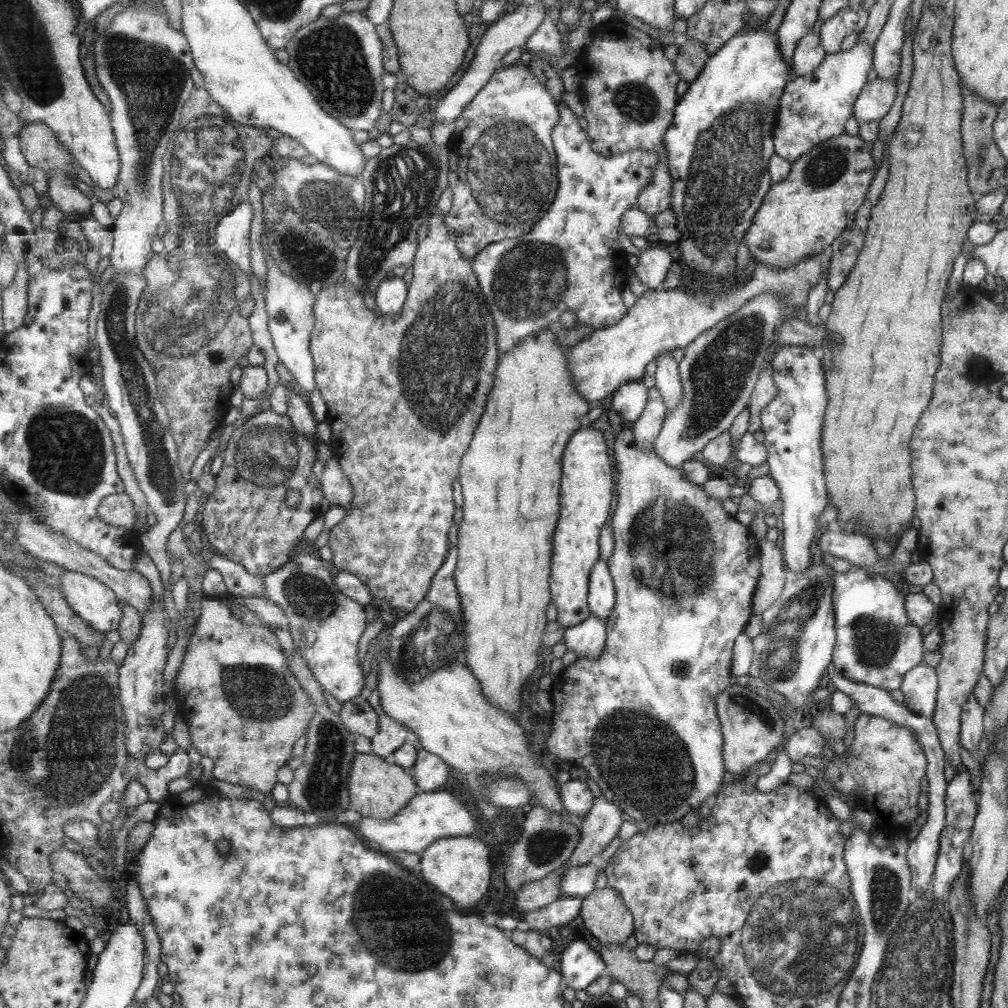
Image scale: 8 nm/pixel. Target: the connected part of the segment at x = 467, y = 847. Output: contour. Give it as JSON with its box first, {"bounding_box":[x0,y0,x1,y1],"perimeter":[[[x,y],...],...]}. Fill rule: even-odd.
{"bounding_box":[420,836,491,908],"perimeter":[[[471,836],[445,837],[433,842],[420,856],[423,860],[423,874],[433,882],[443,894],[453,898],[461,908],[475,906],[491,886],[491,850],[481,840]]]}

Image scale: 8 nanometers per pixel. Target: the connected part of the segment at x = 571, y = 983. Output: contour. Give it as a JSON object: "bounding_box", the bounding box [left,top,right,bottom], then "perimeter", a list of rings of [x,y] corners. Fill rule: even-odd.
{"bounding_box":[557,939,609,990],"perimeter":[[[582,939],[558,951],[557,957],[563,975],[563,988],[585,990],[600,976],[609,974],[601,952],[595,952],[593,946]]]}

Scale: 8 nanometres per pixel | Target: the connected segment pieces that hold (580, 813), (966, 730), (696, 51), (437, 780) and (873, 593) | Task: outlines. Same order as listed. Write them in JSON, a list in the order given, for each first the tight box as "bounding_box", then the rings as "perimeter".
[{"bounding_box":[559,779,597,819],"perimeter":[[[571,779],[569,782],[560,783],[559,787],[561,801],[563,801],[565,809],[573,816],[585,819],[597,799],[587,781]]]},{"bounding_box":[960,694,985,755],"perimeter":[[[973,694],[969,695],[968,702],[961,710],[960,716],[960,744],[971,755],[977,752],[979,742],[985,728],[983,728],[984,708],[980,707]]]},{"bounding_box":[674,39,708,83],"perimeter":[[[689,39],[681,40],[679,53],[674,60],[676,73],[680,75],[683,82],[690,83],[699,76],[707,60],[708,54],[702,44]]]},{"bounding_box":[412,749,451,793],"perimeter":[[[421,749],[418,751],[418,759],[412,773],[416,778],[417,786],[420,786],[422,791],[431,793],[439,791],[439,788],[449,780],[451,769],[444,758]]]},{"bounding_box":[831,567,923,692],"perimeter":[[[863,567],[851,568],[844,573],[831,571],[833,577],[833,610],[835,611],[836,644],[832,650],[833,670],[852,682],[861,682],[887,692],[899,689],[905,673],[923,656],[923,636],[920,628],[909,621],[905,626],[905,595],[887,577],[869,573]]]}]

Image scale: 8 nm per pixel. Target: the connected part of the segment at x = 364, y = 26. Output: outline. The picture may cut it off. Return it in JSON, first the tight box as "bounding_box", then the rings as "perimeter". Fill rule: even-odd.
{"bounding_box":[285,11,384,131],"perimeter":[[[365,11],[342,12],[335,18],[322,16],[313,24],[301,27],[285,49],[289,54],[288,65],[292,67],[296,77],[308,86],[329,114],[340,119],[345,126],[355,131],[373,130],[383,110],[384,48],[377,27]]]}

